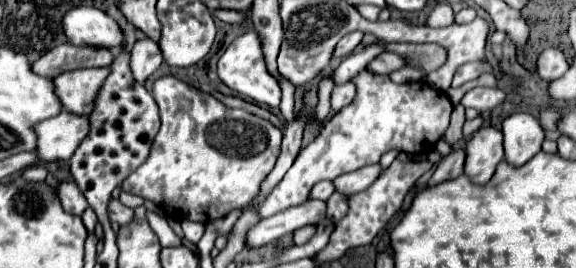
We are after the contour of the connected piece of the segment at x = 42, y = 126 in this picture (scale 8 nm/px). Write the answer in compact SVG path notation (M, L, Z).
M68 111L58 113L58 117L50 117L34 125L34 133L38 137L36 157L42 163L52 161L68 161L80 141L88 135L90 123L86 115L74 115Z

